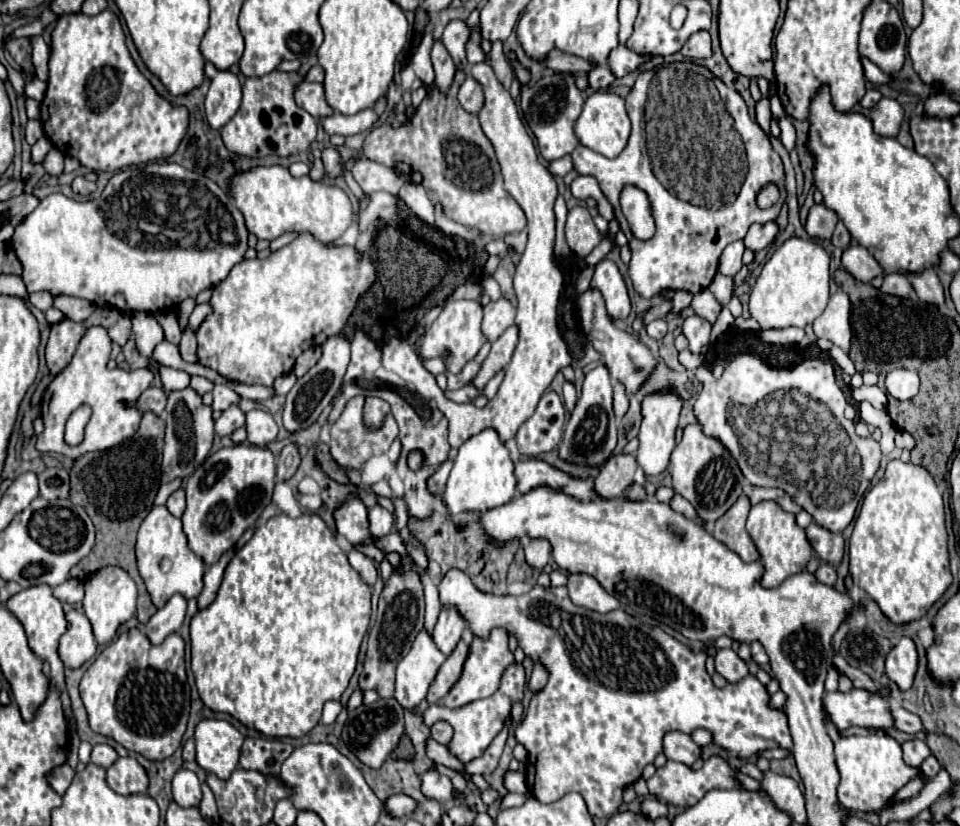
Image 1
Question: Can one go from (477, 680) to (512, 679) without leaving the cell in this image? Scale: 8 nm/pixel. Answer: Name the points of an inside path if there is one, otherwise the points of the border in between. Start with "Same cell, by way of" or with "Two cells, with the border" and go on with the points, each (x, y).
Two cells, with the border (442, 702), (447, 707), (456, 709), (457, 707), (467, 705), (467, 703), (490, 697), (499, 689), (501, 677), (507, 670), (507, 667), (515, 662)

